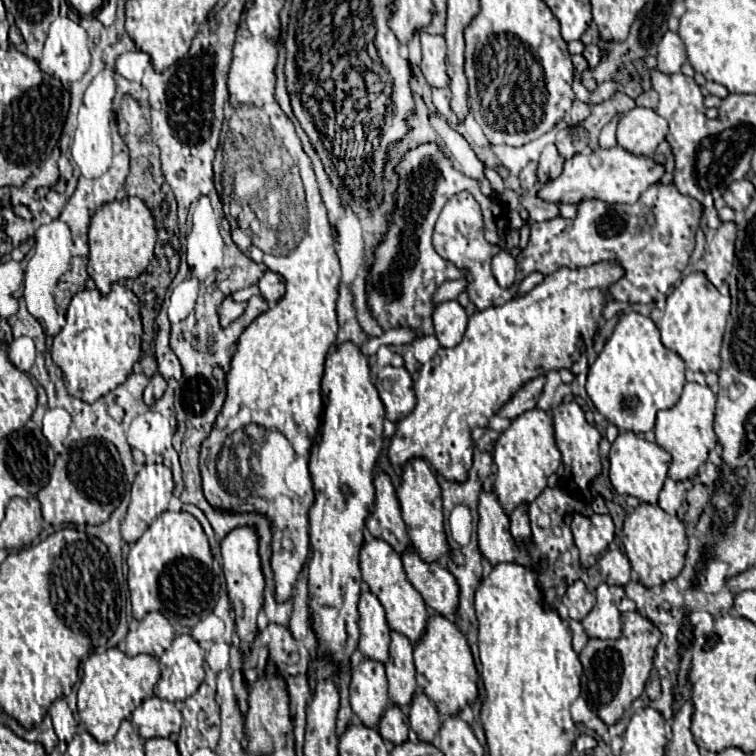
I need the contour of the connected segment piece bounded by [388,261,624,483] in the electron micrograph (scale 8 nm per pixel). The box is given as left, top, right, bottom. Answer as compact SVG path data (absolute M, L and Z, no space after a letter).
M602 261L584 269L558 269L536 285L528 295L514 297L500 307L488 307L470 317L464 339L452 349L438 349L436 357L428 365L422 365L414 383L416 407L410 415L396 423L396 433L390 439L388 457L394 467L404 467L408 459L424 459L430 467L448 481L464 483L468 479L474 455L472 429L486 429L492 415L496 415L504 403L530 379L548 373L550 369L570 369L582 353L584 337L594 321L600 321L606 305L606 291L624 275L622 267L612 261Z

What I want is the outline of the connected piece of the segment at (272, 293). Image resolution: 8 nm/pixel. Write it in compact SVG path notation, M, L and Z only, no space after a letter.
M264 271L258 285L260 285L260 295L268 301L268 305L274 305L284 295L284 279L274 271Z

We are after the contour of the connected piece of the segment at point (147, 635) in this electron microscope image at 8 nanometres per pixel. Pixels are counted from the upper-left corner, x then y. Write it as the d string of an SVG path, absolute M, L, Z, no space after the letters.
M158 611L148 613L140 621L133 619L126 636L126 655L134 657L140 653L148 653L159 658L175 638L174 627L170 624Z

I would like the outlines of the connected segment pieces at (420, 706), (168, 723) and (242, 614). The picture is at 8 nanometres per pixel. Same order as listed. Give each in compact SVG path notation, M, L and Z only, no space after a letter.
M418 693L410 705L410 727L414 729L418 741L424 743L432 743L436 731L440 731L440 715L424 693Z
M150 697L132 713L132 725L144 739L170 737L182 726L182 715L174 703Z
M244 525L232 529L220 543L222 547L222 567L226 575L226 585L228 585L228 595L232 601L232 609L236 611L236 633L240 637L240 649L250 649L254 637L256 637L256 617L258 611L264 603L264 573L260 565L260 555L258 555L258 531L256 527Z

